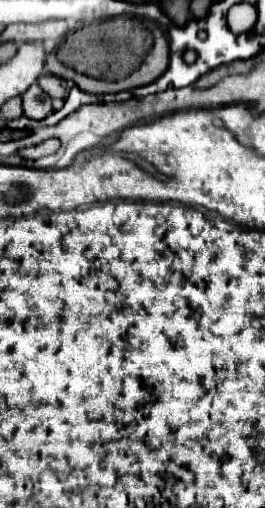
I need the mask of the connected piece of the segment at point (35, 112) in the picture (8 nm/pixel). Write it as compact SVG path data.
M33 84L25 94L23 94L23 114L33 120L43 120L53 112L51 98L41 90L39 84Z

